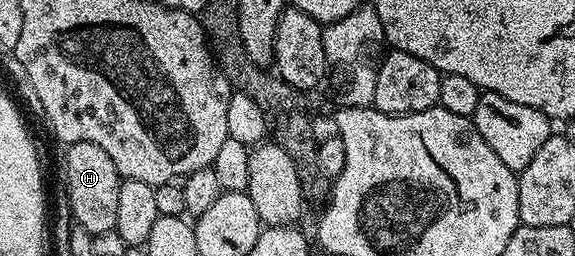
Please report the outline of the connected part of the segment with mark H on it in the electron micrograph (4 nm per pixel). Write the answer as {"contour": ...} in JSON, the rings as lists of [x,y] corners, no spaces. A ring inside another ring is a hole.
{"contour":[[[91,141],[70,143],[64,150],[65,195],[69,198],[69,211],[73,214],[72,222],[78,227],[87,229],[87,233],[93,236],[114,230],[117,226],[115,216],[119,210],[119,185],[122,180],[119,169],[115,169],[115,161],[111,161],[111,157],[107,157],[104,149],[99,149],[99,145],[91,145]]]}

